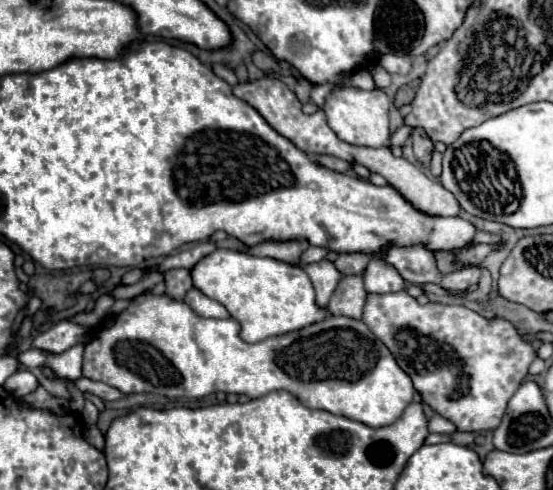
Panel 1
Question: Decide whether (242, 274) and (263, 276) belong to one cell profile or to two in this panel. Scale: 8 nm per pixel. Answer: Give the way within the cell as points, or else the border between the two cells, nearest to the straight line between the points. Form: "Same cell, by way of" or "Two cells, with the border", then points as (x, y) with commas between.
Same cell, by way of (252, 281)

